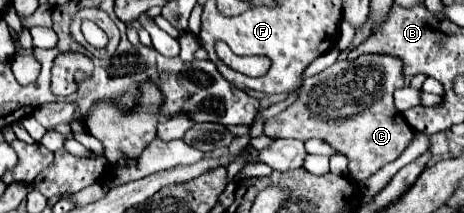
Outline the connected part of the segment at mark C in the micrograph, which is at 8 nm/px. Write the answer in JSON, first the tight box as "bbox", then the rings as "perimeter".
{"bbox":[263,55,413,183],"perimeter":[[[363,55],[357,61],[347,59],[335,61],[331,67],[303,81],[303,91],[299,89],[297,99],[285,111],[265,121],[263,135],[271,139],[299,139],[299,141],[307,141],[311,137],[323,139],[347,155],[349,173],[361,183],[369,179],[373,173],[377,173],[383,165],[395,161],[413,139],[413,129],[405,123],[403,115],[399,117],[393,105],[393,91],[403,87],[401,69],[403,63],[397,57],[389,55]]]}

